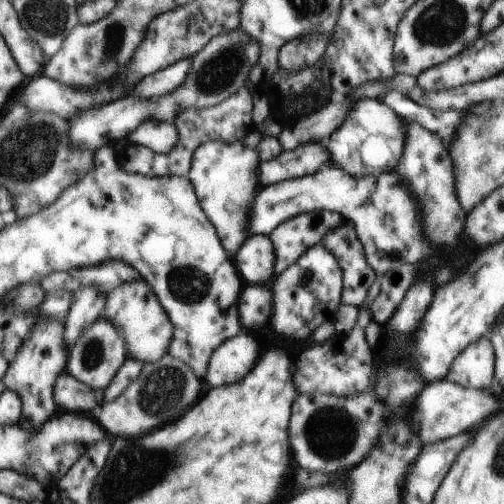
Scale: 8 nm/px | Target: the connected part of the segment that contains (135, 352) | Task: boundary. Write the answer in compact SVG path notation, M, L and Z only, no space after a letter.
M141 277L122 282L114 290L110 290L102 315L106 316L114 326L118 326L118 330L122 332L128 350L127 358L145 365L156 363L168 354L168 348L174 340L174 326L164 308L160 306L156 294L148 286L148 282L144 282Z

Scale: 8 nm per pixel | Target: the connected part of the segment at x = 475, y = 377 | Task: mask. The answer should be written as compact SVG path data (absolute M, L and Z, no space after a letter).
M482 336L482 340L470 344L458 356L458 364L454 364L454 372L450 372L448 380L456 384L472 388L487 388L493 382L494 360L497 360L496 350L489 337Z

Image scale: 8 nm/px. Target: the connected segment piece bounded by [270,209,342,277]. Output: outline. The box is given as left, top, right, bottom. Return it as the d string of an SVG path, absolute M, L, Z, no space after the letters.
M318 209L293 216L270 234L276 254L274 277L297 262L309 248L320 245L328 232L340 226L341 214Z

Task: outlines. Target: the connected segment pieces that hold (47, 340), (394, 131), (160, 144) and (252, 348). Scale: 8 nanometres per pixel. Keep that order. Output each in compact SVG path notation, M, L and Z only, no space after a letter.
M46 316L40 318L36 324L36 330L8 365L3 381L6 389L16 391L22 400L22 416L18 424L24 425L25 428L40 428L48 418L52 418L52 414L59 412L55 401L55 389L58 379L65 374L66 367L69 366L71 355L66 332L65 320L54 320Z
M360 98L352 102L342 126L333 132L326 144L331 153L331 162L350 176L378 176L390 172L401 163L409 140L409 124L400 118L390 106L377 100Z
M146 120L136 131L127 136L128 143L146 146L154 152L170 152L177 146L180 133L176 124L168 124L159 120Z
M248 334L236 336L228 344L222 343L222 348L214 352L214 360L210 359L210 376L206 376L206 384L226 386L232 382L238 382L248 376L250 370L256 367L256 356L258 356L258 344Z

